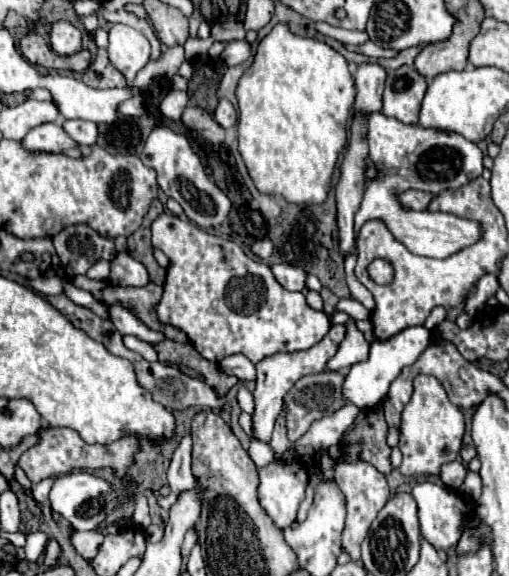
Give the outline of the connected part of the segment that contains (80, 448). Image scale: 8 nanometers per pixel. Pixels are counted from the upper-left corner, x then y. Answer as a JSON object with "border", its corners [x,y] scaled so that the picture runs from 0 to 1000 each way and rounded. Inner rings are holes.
{"border":[[[83,741],[75,748],[79,766],[59,776],[55,783],[43,786],[43,793],[35,797],[35,807],[47,814],[47,821],[55,825],[55,832],[71,842],[75,835],[83,835],[86,828],[98,825],[126,825],[141,814],[196,814],[196,811],[220,811],[236,828],[244,825],[248,811],[259,804],[259,790],[271,780],[275,766],[267,759],[244,759],[232,762],[216,773],[173,773],[157,762],[157,755],[145,745],[134,741]]]}

